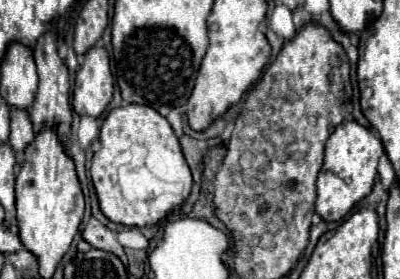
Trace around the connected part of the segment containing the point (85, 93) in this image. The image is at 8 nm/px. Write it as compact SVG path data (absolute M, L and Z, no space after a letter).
M93 46L85 54L85 60L75 76L73 110L79 116L101 116L111 98L113 74L109 68L109 54L103 46Z

